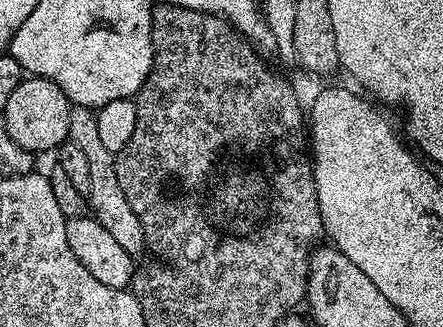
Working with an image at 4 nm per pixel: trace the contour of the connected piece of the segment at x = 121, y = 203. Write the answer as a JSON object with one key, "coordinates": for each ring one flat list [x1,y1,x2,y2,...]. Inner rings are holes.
{"coordinates":[[73,106,70,110,70,130,68,139,74,142,86,153,86,163,90,165,90,190,86,193,86,204,91,215,133,258,140,258,146,252,142,222,138,222,138,214,130,210,130,202,126,202,126,194,122,194,122,186,118,186,118,170,116,169,116,156,105,147,98,134,97,113,91,108]]}

